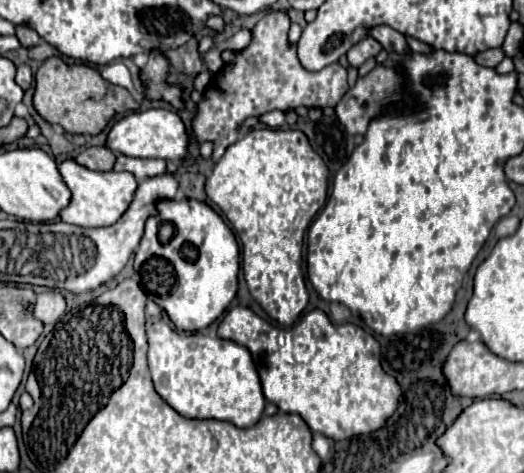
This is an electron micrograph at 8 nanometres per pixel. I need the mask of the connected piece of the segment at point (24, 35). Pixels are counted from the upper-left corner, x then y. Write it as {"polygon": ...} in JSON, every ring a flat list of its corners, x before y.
{"polygon":[[16,27,16,37,18,37,18,41,20,41,20,45,24,47,24,49,30,49,30,47,36,47,38,43,40,43,40,35,36,33,36,31,32,31,32,29,28,29,28,27]]}

